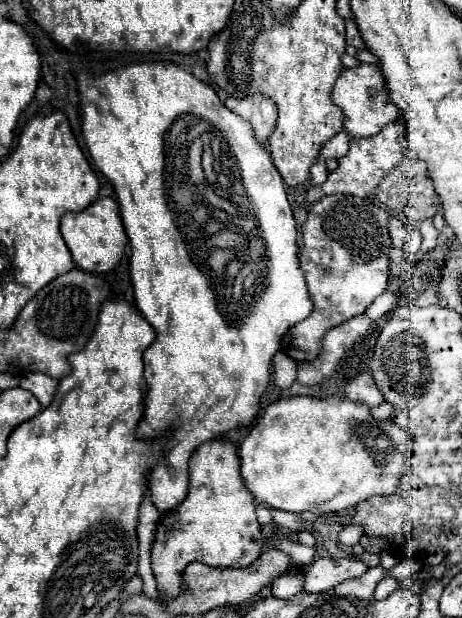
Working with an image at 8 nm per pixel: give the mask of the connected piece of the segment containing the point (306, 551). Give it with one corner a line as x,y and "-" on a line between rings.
275,534
273,537
274,548
281,549
281,551
285,551
289,557
293,557
293,563
295,563
297,567
303,569
305,565
311,565
311,563
313,563
315,549
303,547
303,545
299,545
299,543
293,543
293,541
289,541
289,539
284,536
277,538

